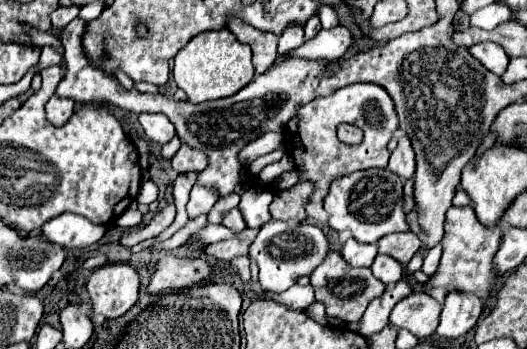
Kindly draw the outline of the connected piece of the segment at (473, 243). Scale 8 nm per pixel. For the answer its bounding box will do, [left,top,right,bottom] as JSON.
[422,205,502,301]

